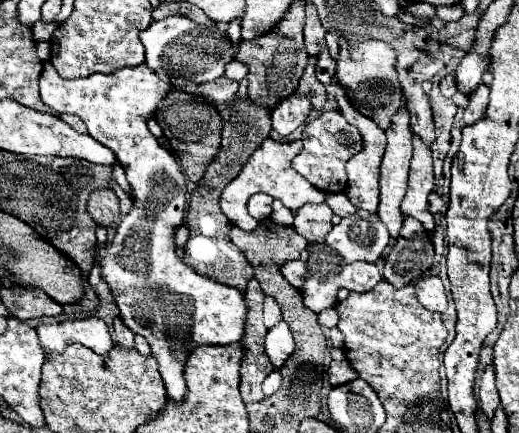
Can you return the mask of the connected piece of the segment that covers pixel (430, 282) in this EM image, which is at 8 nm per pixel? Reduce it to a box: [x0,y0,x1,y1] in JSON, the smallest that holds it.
[414,275,448,313]

